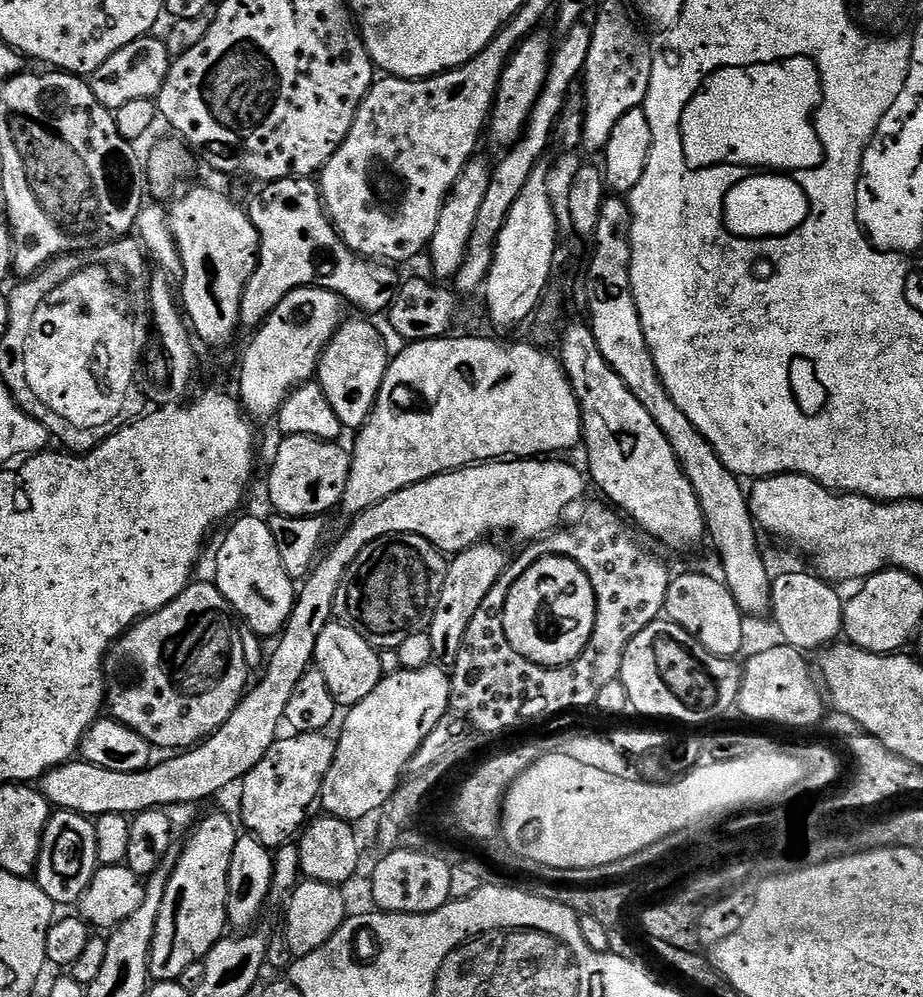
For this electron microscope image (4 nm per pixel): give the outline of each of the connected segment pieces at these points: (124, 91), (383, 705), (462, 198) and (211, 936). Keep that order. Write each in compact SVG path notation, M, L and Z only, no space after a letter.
M149 34L130 42L130 46L122 46L122 50L110 54L110 58L106 58L106 62L102 62L102 66L92 73L92 93L103 108L115 110L126 106L126 102L156 100L159 97L173 57L169 56L163 39L155 40L154 37Z
M440 666L427 668L406 668L385 676L362 698L362 702L351 705L347 709L348 717L340 728L340 740L335 741L336 753L330 762L330 770L326 770L324 781L320 787L318 804L327 815L349 822L364 820L368 815L379 813L386 801L394 794L396 785L405 775L410 758L414 758L414 750L422 746L426 734L438 726L438 722L449 715L448 699L452 693L452 681L449 673Z
M473 158L462 170L462 174L458 174L454 186L448 191L442 210L438 214L438 226L434 226L432 241L426 249L426 256L432 259L432 272L437 277L432 276L437 281L451 281L455 277L456 271L462 266L468 253L468 242L474 228L474 222L478 220L478 209L482 206L482 198L486 198L486 190L490 186L491 177L492 169L489 161Z
M212 812L196 828L196 833L184 844L184 853L179 853L172 877L168 880L166 894L162 898L162 910L152 939L152 950L148 953L148 974L153 981L178 980L179 975L191 963L203 961L208 952L225 935L228 924L226 894L228 893L228 875L230 858L238 839L238 828L224 812Z

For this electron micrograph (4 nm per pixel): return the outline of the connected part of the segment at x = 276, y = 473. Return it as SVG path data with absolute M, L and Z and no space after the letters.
M284 436L268 472L268 500L281 516L323 517L344 499L352 458L343 443L309 436Z

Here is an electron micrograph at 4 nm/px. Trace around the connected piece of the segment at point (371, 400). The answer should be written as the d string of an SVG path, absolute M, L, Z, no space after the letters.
M352 318L345 319L332 341L320 354L315 379L326 394L326 402L334 406L334 414L338 414L338 422L342 422L345 429L358 430L368 421L376 404L382 378L388 369L389 359L390 352L387 352L377 328L364 320Z

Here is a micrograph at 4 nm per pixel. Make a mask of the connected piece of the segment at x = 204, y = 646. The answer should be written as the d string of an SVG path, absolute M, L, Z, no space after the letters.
M189 583L174 602L162 610L136 621L104 657L106 708L111 719L142 734L157 749L187 750L217 732L238 706L249 687L250 671L243 654L242 638L234 612L215 583Z

